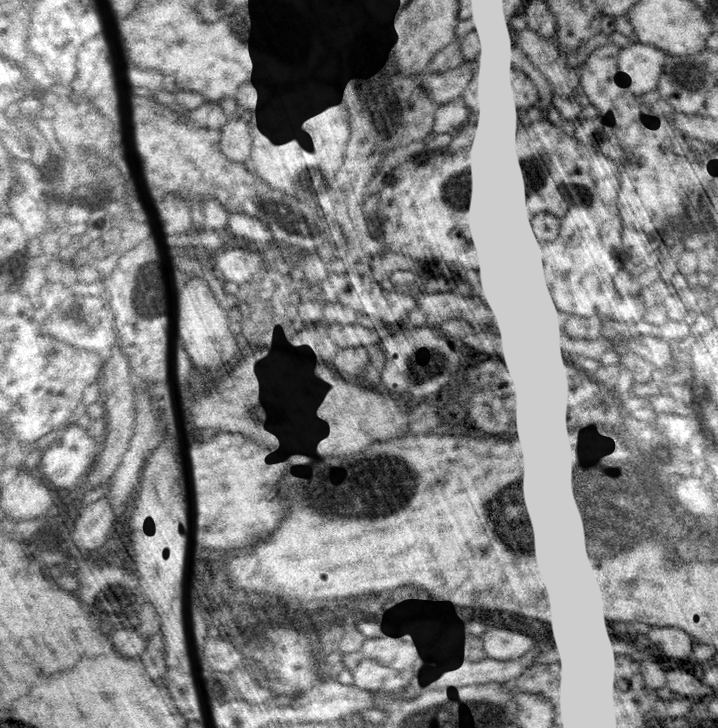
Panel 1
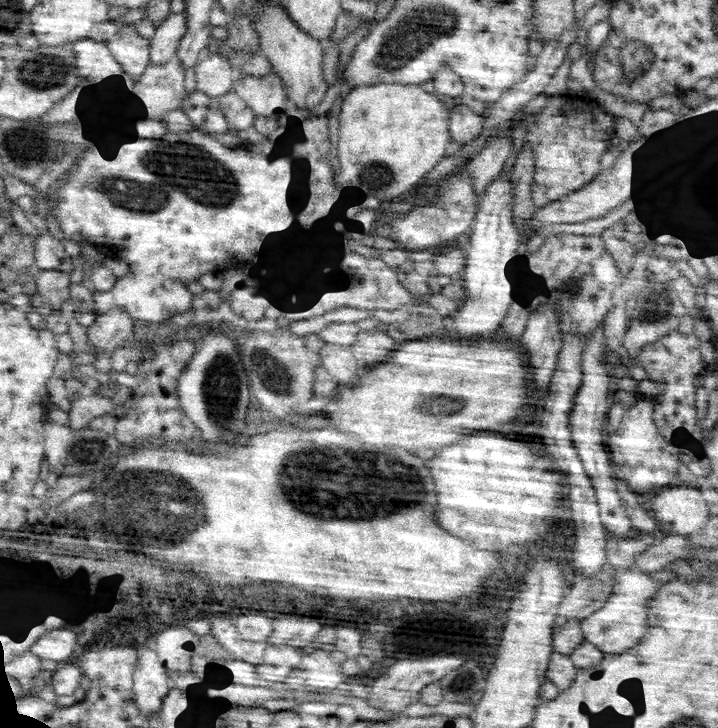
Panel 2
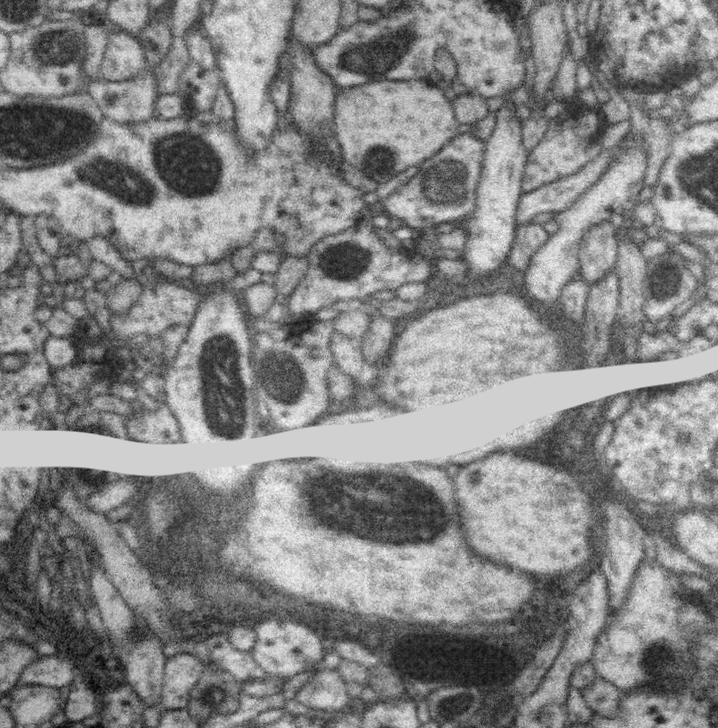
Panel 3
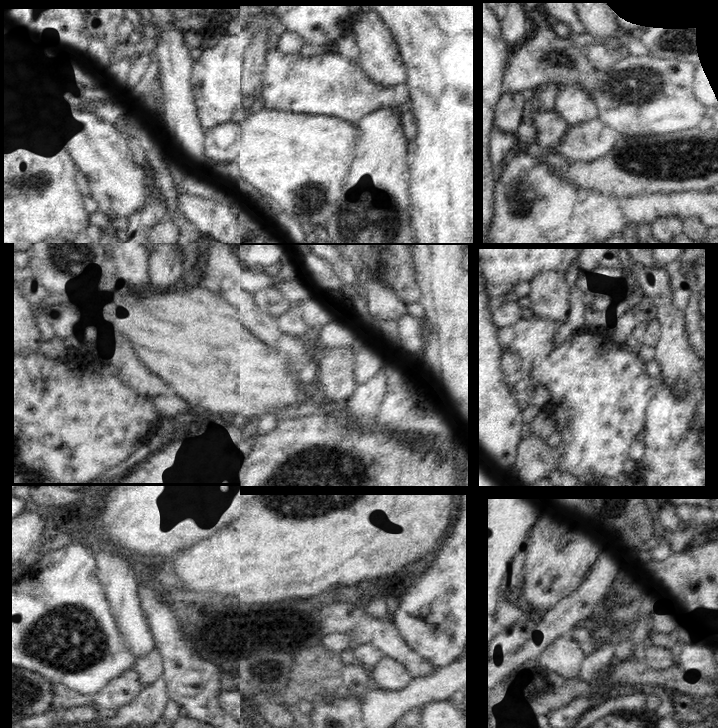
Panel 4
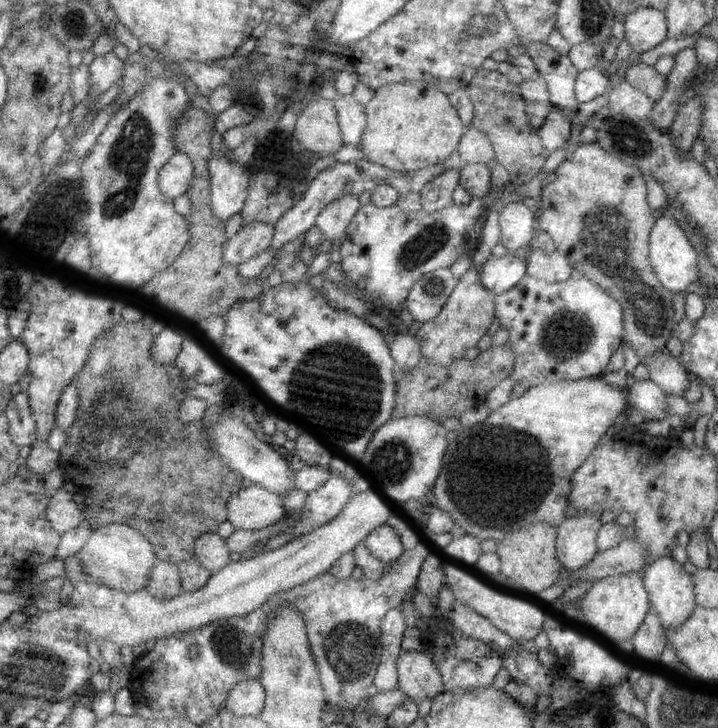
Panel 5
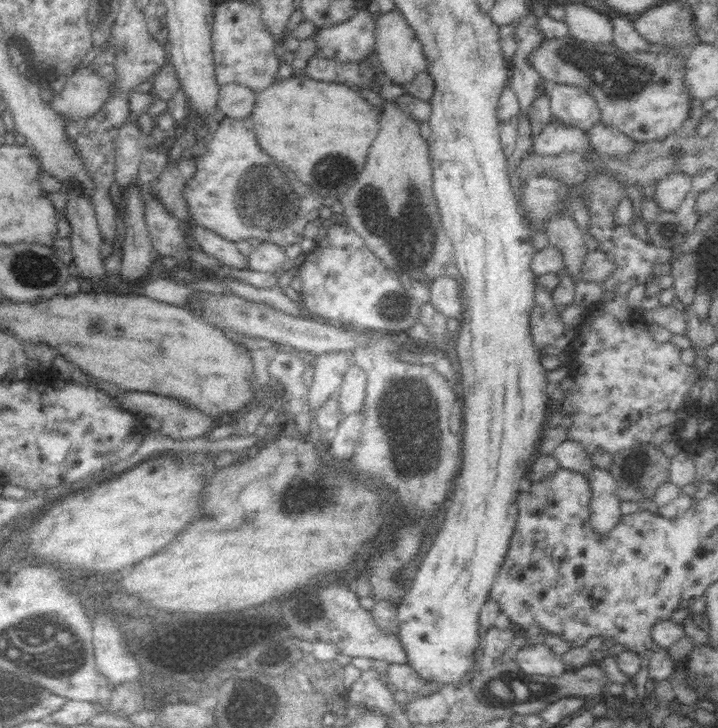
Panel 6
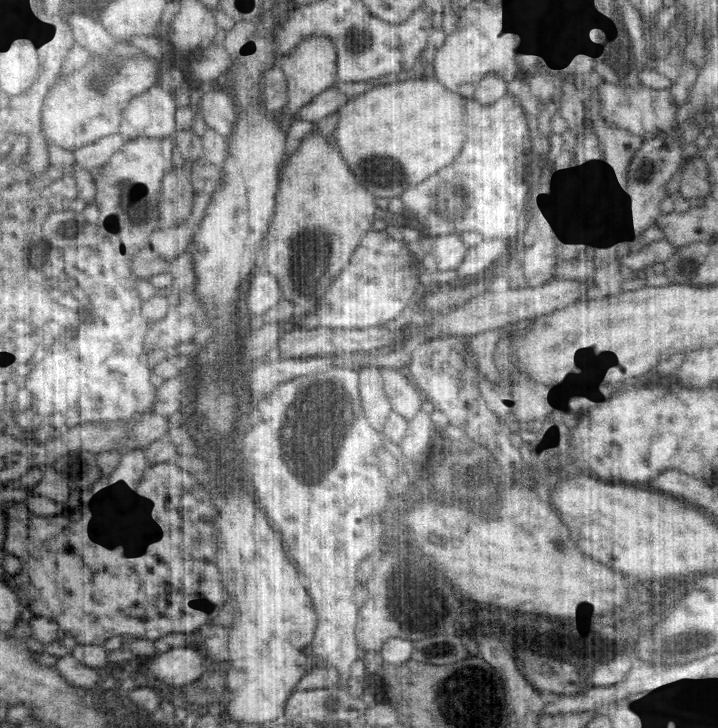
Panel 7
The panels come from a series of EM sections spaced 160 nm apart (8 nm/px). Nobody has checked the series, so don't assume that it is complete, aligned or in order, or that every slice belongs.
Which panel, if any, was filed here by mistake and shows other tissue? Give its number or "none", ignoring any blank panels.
5

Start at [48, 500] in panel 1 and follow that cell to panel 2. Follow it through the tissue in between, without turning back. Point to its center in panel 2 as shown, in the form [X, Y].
[680, 508]

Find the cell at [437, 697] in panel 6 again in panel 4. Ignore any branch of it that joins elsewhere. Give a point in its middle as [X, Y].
[438, 718]

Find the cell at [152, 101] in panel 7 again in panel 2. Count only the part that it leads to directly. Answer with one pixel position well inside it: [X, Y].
[95, 62]

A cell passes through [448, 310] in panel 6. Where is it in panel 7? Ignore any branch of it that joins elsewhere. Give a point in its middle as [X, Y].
[264, 293]

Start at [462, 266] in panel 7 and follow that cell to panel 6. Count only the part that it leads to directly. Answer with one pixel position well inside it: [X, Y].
[213, 246]

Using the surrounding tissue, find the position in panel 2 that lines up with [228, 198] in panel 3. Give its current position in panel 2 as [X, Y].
[229, 207]

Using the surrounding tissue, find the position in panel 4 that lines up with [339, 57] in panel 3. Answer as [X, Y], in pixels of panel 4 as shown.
[359, 85]

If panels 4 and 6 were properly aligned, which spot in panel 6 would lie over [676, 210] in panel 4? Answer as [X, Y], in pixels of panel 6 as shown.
[678, 201]

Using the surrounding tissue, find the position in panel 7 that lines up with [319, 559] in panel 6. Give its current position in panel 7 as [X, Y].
[398, 559]

